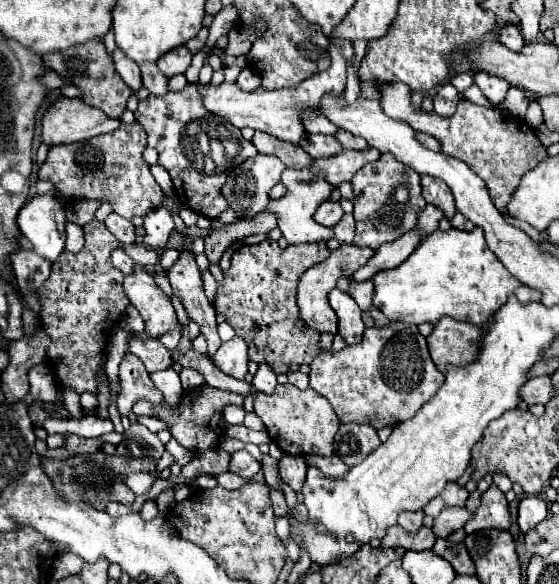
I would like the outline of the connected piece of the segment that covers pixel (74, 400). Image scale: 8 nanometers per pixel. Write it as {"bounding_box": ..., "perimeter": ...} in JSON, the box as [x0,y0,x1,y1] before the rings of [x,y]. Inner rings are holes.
{"bounding_box":[64,392,82,420],"perimeter":[[[64,392],[64,408],[68,410],[72,420],[80,420],[82,418],[82,406],[80,406],[80,396],[76,392]]]}

